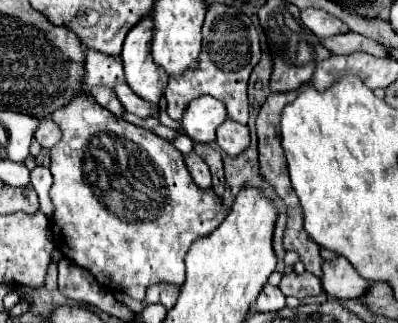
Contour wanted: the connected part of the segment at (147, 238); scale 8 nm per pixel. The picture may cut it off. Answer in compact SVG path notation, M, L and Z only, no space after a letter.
M78 93L66 107L54 111L52 115L52 121L60 127L62 131L62 139L60 143L56 143L52 149L50 149L50 171L52 171L52 177L54 177L54 183L50 187L50 199L52 199L52 205L54 205L54 213L52 213L51 229L53 233L54 244L56 247L70 259L74 261L76 265L88 269L94 279L106 287L106 289L120 289L120 291L126 291L130 297L138 299L138 301L144 301L144 293L146 293L146 287L148 285L154 285L154 283L174 283L174 285L182 285L184 283L184 255L188 253L190 245L198 239L198 237L206 237L212 229L218 227L218 223L226 217L226 211L222 207L222 203L218 201L218 197L214 195L212 189L208 191L202 191L194 181L192 177L188 175L188 169L186 169L186 163L182 159L182 153L166 139L158 137L156 133L152 131L146 131L142 127L136 127L116 115L112 115L110 111L106 111L104 107L100 107L96 101L90 101L90 97L86 93Z

